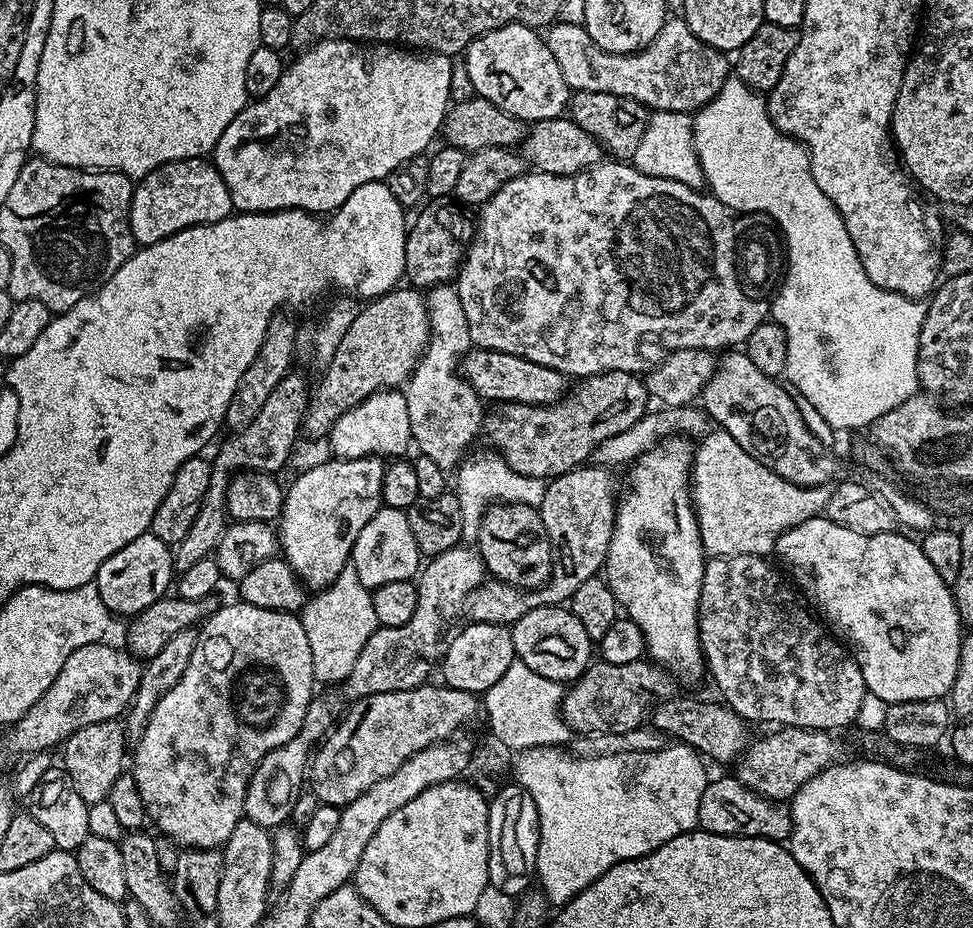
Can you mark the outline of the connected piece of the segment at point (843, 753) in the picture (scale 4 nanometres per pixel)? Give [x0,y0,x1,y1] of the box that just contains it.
[734,727,849,801]

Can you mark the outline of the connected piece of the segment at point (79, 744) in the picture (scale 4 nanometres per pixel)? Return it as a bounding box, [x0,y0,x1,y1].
[62,719,129,806]

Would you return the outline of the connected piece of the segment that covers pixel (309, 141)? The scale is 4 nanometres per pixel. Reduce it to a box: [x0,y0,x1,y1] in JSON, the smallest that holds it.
[214,40,453,214]

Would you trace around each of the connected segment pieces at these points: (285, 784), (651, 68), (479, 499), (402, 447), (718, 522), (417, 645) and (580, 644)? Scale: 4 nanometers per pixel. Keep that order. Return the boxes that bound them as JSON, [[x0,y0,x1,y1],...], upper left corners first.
[[244,698,333,830],[546,15,730,113],[454,455,545,542],[328,389,412,459],[692,430,829,557],[343,546,486,698],[511,604,594,682]]

